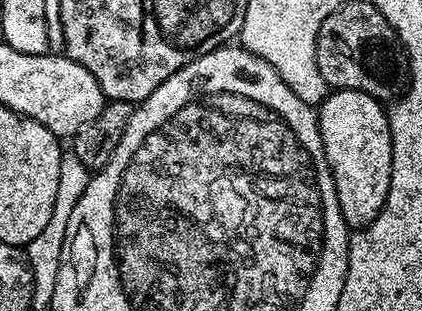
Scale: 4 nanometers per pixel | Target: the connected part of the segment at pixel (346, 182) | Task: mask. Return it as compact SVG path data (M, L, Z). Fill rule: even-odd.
M334 89L322 100L316 114L324 153L336 185L340 213L344 217L347 228L367 227L372 221L376 221L376 217L384 209L384 201L388 197L392 177L392 133L387 108L375 96L368 93L360 93L352 89L343 91Z

